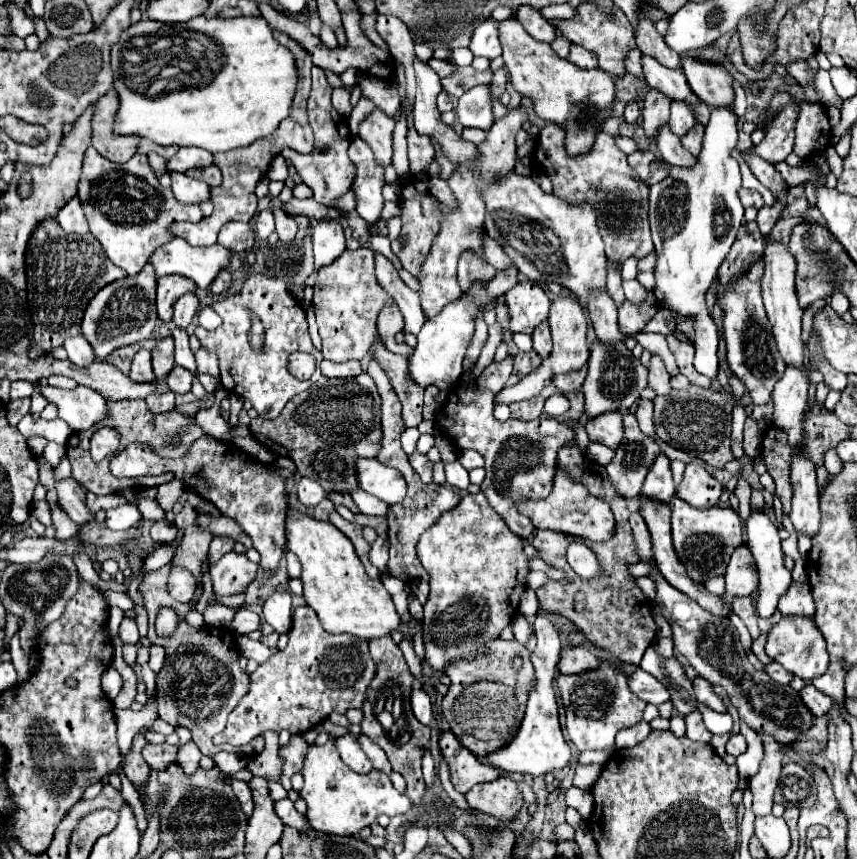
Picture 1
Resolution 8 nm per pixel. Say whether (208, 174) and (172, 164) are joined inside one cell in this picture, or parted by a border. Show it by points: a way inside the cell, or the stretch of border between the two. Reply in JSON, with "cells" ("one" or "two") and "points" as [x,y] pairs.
{"cells":"two","points":[[186,174],[186,172],[189,169],[200,169],[203,167],[208,167],[209,165],[213,164]]}

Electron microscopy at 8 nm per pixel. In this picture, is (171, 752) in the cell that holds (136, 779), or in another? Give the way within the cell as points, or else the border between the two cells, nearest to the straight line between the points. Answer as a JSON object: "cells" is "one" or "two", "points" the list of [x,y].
{"cells":"two","points":[[148,744],[143,749],[142,754],[143,757],[146,759],[146,762],[149,764],[150,769]]}

